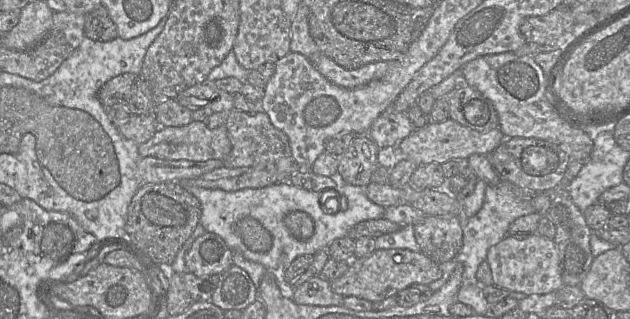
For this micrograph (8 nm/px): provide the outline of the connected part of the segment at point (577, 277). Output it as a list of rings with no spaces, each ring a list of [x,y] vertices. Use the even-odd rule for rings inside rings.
[[[571,159],[565,171],[565,175],[559,186],[554,191],[543,191],[542,193],[550,193],[550,206],[546,212],[546,216],[553,222],[556,233],[553,238],[560,258],[560,268],[563,285],[579,286],[587,275],[594,256],[590,248],[591,228],[587,225],[586,220],[576,204],[568,193],[568,186],[573,179],[579,174],[582,163]]]

